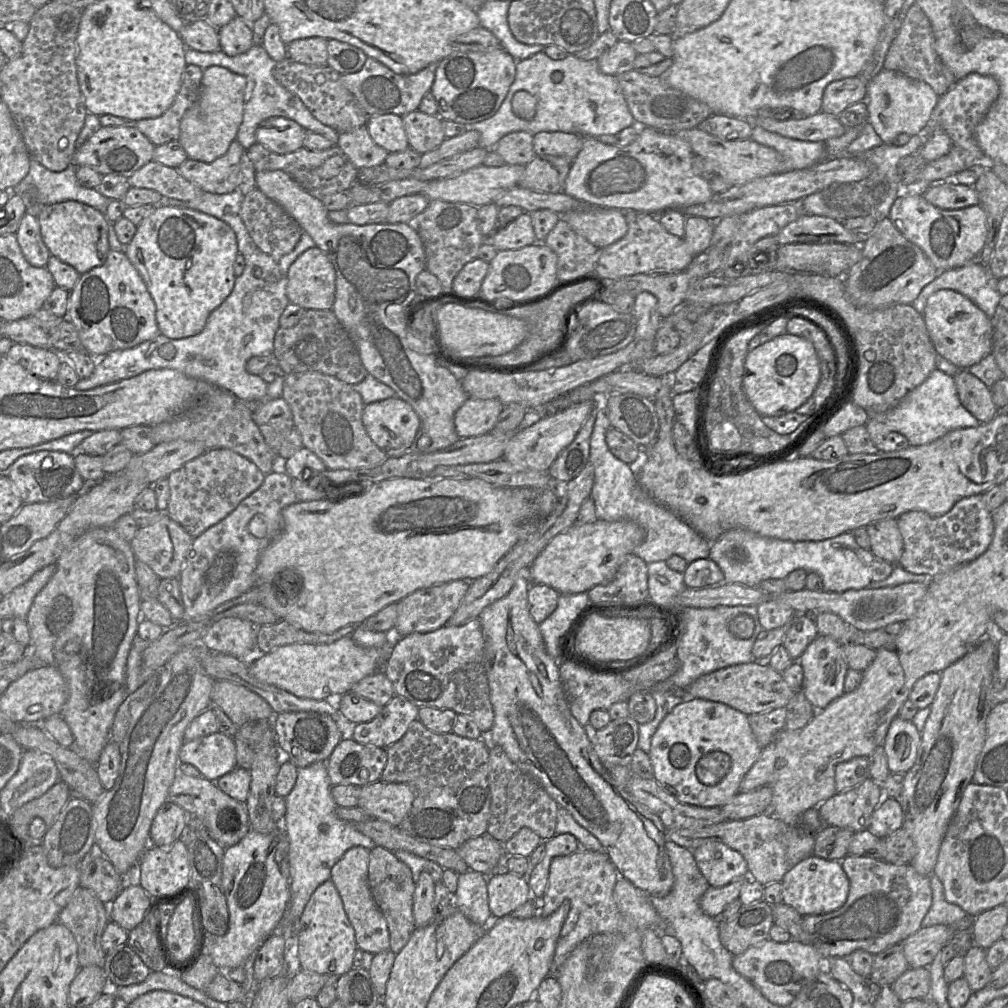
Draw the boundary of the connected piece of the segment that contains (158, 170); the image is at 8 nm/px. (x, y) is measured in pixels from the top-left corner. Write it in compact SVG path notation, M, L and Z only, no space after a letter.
M156 161L144 165L128 180L131 187L156 191L163 199L191 201L205 193L181 176L175 168Z

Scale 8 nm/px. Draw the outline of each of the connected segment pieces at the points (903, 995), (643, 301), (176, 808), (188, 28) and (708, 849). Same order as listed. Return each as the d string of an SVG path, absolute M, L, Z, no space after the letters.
M909 968L891 986L902 1001L926 999L930 995L930 973L928 968Z
M649 292L636 296L633 314L637 320L636 339L654 341L661 325L661 316L657 310L658 300Z
M167 800L157 810L150 826L149 837L154 846L169 847L185 832L188 814L179 805Z
M207 19L185 22L179 35L187 48L200 52L217 52L221 50L218 29Z
M709 840L692 852L710 887L719 888L749 878L745 858L719 840Z

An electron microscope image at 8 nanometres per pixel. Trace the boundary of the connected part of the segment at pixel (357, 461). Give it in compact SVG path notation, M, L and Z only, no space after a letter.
M315 371L291 373L285 375L282 397L292 411L294 425L302 436L303 445L315 453L327 469L374 468L387 460L387 454L375 445L365 430L362 423L364 403L352 385Z

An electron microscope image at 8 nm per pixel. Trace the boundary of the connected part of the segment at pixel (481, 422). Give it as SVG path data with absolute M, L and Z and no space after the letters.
M468 398L454 415L457 435L468 438L492 431L503 407L495 399Z

